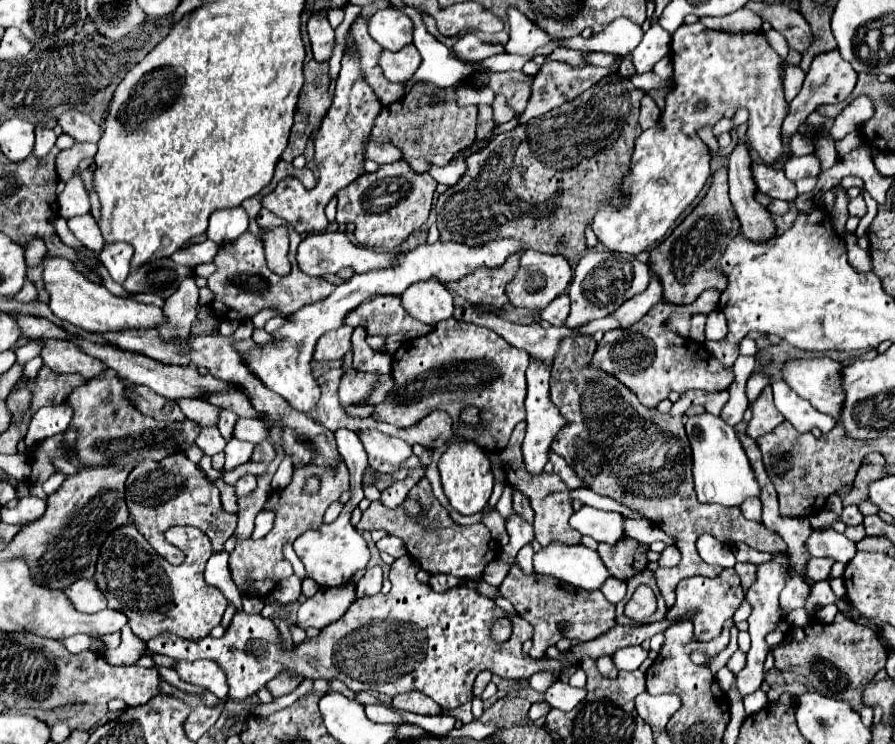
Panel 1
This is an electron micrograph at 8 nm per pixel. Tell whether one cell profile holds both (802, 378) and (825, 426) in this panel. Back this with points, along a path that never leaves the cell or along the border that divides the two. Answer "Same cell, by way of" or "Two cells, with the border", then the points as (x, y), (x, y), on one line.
Two cells, with the border (782, 379), (787, 383), (787, 386), (791, 387), (793, 392), (811, 402), (819, 412), (829, 414), (830, 417), (836, 419)

